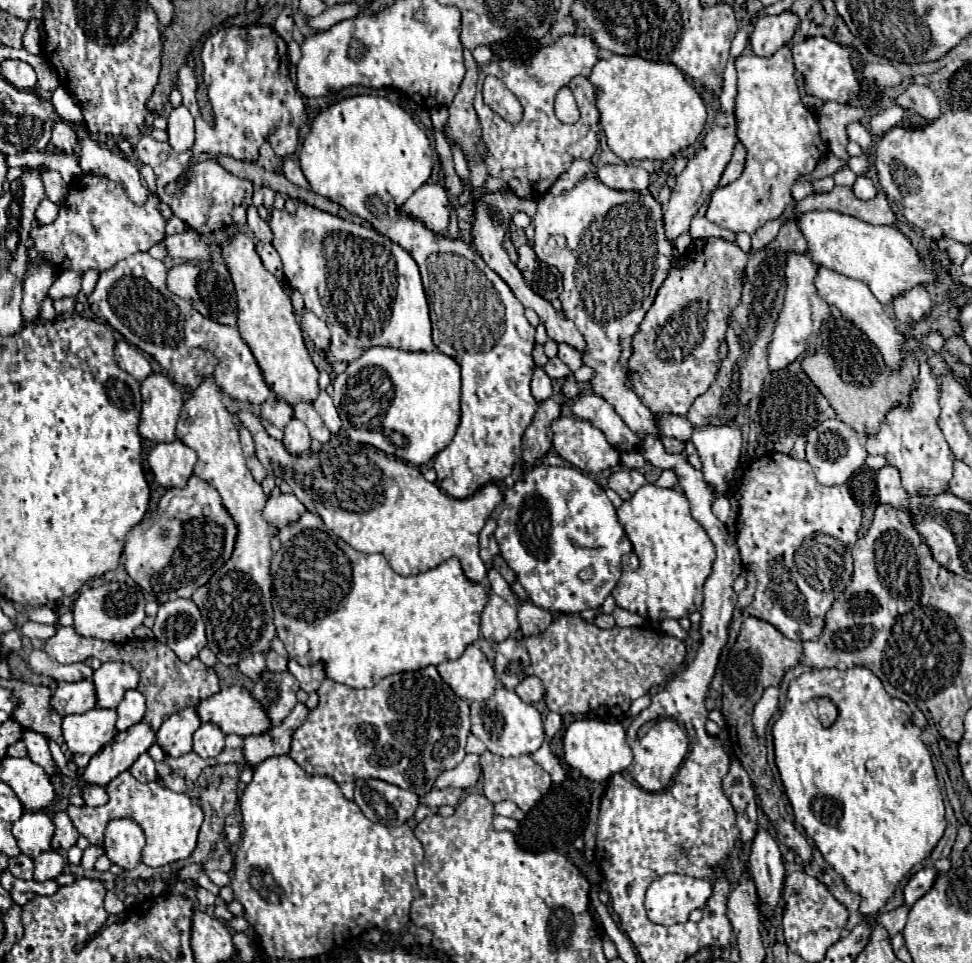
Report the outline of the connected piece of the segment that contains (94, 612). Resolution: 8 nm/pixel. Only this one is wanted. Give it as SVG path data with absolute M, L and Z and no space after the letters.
M106 582L98 588L84 588L72 606L74 630L80 636L92 636L108 642L128 642L132 632L144 620L144 594L140 588L130 587L124 583Z

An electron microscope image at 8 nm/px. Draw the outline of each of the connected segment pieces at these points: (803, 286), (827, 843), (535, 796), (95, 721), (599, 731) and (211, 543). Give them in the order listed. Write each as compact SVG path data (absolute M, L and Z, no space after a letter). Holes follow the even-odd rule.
M788 252L786 254L786 298L780 310L780 316L776 320L772 340L768 342L768 368L770 370L782 370L788 364L792 364L800 354L812 352L816 348L816 338L830 316L830 306L818 296L814 278L818 274L818 264L808 256L800 252Z
M868 668L812 670L790 682L784 710L774 722L772 734L775 763L786 796L794 808L796 822L814 840L824 860L844 878L846 886L862 896L860 912L876 914L910 868L932 852L946 828L944 802L930 751L921 740L922 730L912 722L908 704L892 698L884 690L880 678ZM836 678L842 680L840 690L832 688ZM818 696L828 696L838 706L838 718L830 728L824 728L808 714L806 704Z
M484 752L480 756L480 766L482 766L482 774L484 774L484 782L482 782L482 788L484 788L484 796L496 804L496 802L502 802L502 800L510 800L514 802L522 812L528 812L542 796L542 790L548 790L552 780L550 780L550 774L538 766L532 756L528 754L522 754L522 756L516 756L516 758L500 758L500 756L494 756L492 752Z
M92 708L84 714L64 716L62 736L78 768L86 768L90 758L116 736L114 724L114 708Z
M578 720L566 728L564 734L564 760L582 772L584 778L604 782L612 774L624 772L632 764L632 748L626 742L626 728L620 722Z
M192 474L184 488L168 488L156 512L128 532L124 540L124 568L160 604L176 598L192 598L194 590L204 586L230 560L236 536L238 526L224 508L220 494Z

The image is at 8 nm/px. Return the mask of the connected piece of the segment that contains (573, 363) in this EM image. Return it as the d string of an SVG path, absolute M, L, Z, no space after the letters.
M558 344L558 358L560 358L572 372L576 372L576 370L582 366L582 354L580 354L576 348L568 346L568 344Z

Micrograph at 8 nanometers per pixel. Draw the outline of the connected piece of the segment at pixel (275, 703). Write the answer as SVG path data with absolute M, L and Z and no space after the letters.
M264 670L260 678L254 682L252 696L268 712L272 726L278 726L296 706L296 690L298 682L288 670L286 672Z

